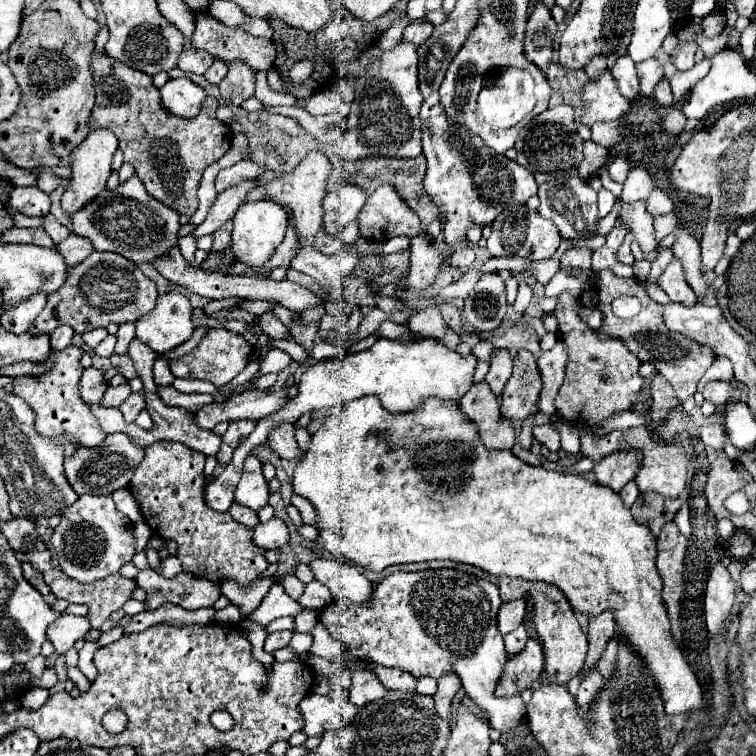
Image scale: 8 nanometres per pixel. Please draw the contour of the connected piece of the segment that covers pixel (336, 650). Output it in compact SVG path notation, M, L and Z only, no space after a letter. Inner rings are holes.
M313 627L311 635L313 635L313 639L315 639L315 643L313 643L313 647L311 647L311 653L313 653L313 655L325 657L325 659L333 659L333 657L337 657L339 653L345 651L345 647L343 647L341 643L337 643L337 641L333 641L333 639L329 637L329 633L327 633L325 627Z

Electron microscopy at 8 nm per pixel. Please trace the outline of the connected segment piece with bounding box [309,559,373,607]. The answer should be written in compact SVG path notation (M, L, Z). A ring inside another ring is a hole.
M315 559L309 567L313 569L315 579L327 585L335 597L345 597L363 607L371 605L373 585L357 567L331 559Z

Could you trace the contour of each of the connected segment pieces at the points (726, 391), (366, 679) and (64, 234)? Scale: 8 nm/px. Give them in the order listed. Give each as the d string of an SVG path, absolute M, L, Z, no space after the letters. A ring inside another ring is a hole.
M709 381L703 389L703 397L705 397L705 401L711 401L713 405L719 407L731 399L733 391L735 389L727 381Z
M355 663L351 671L353 671L353 679L351 679L351 703L353 705L363 707L365 703L381 699L387 693L387 689L381 685L381 681L371 669Z
M47 215L47 217L45 217L45 221L43 221L43 229L45 229L47 235L53 239L55 247L57 247L59 243L63 243L63 239L67 239L67 237L71 235L71 231L69 231L65 225L61 225L53 215Z

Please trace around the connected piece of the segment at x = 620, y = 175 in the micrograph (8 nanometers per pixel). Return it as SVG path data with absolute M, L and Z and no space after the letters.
M625 155L621 157L615 157L613 163L607 165L607 173L613 181L617 183L623 183L625 181L625 173L629 173L633 169L633 163L629 163L629 159L625 159Z

